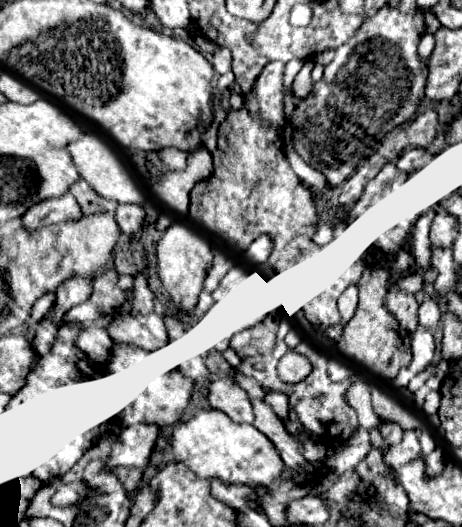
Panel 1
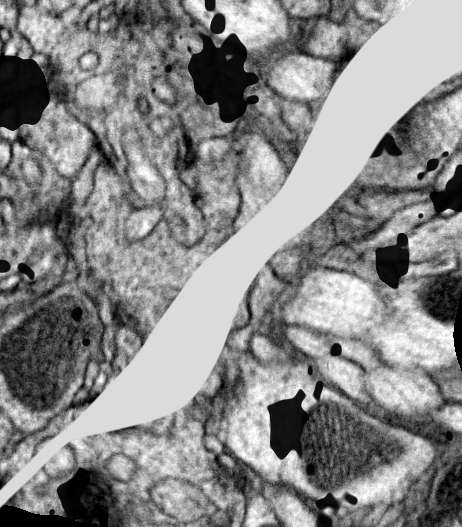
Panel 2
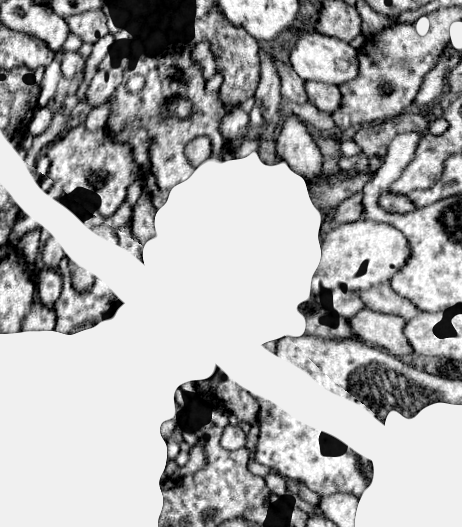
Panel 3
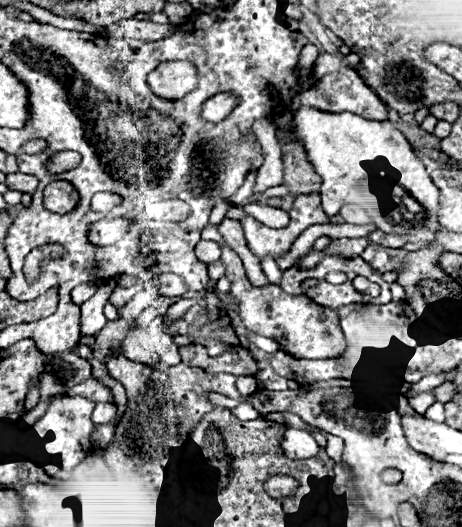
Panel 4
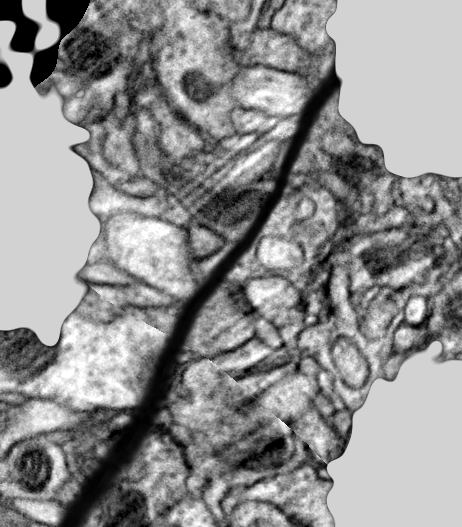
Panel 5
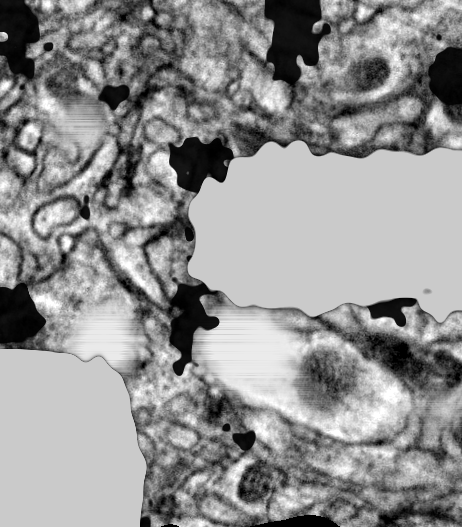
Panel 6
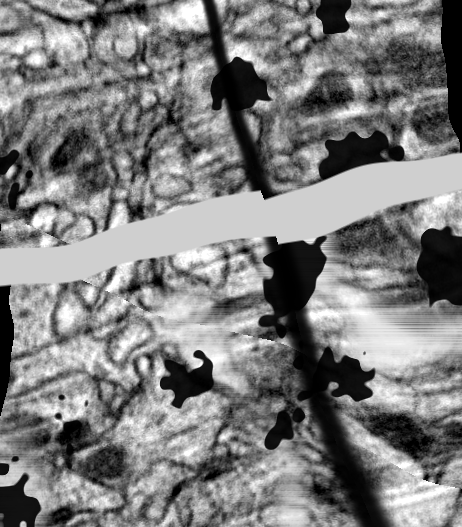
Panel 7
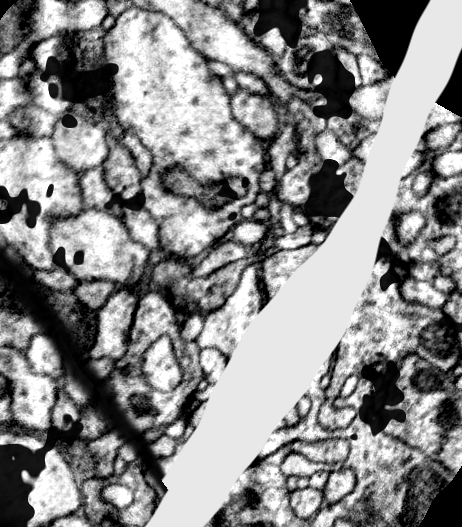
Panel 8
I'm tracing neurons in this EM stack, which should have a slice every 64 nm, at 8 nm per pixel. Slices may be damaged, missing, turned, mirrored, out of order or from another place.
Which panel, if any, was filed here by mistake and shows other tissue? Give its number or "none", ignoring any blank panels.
4

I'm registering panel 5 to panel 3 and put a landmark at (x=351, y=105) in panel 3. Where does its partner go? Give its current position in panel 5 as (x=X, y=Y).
(x=213, y=116)

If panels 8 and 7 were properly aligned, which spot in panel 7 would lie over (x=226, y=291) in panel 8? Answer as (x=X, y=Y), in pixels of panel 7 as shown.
(x=237, y=355)

